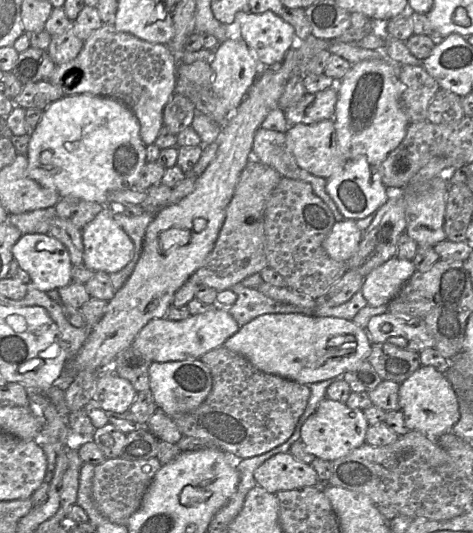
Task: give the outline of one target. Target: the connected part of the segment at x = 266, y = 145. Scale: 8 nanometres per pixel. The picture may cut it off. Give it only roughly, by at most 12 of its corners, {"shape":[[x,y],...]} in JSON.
{"shape":[[259,128],[251,161],[309,183],[335,222],[345,220],[326,179],[297,165],[284,132]]}

